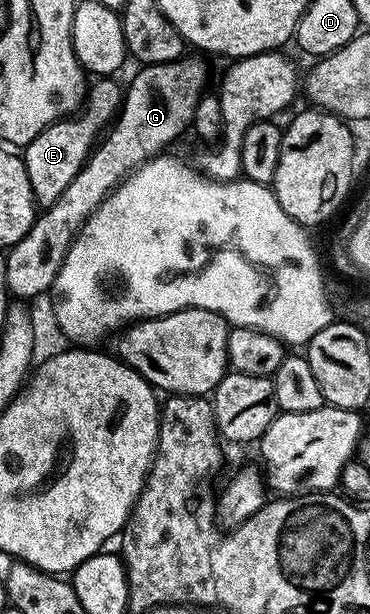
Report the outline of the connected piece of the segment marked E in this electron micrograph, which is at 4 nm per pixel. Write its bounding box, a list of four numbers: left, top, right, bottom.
[22,77,122,209]

